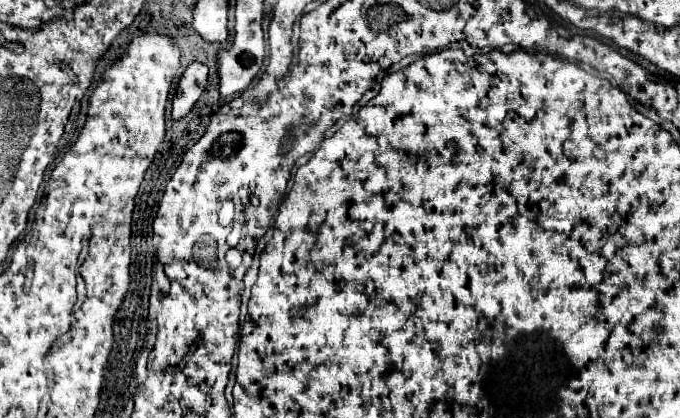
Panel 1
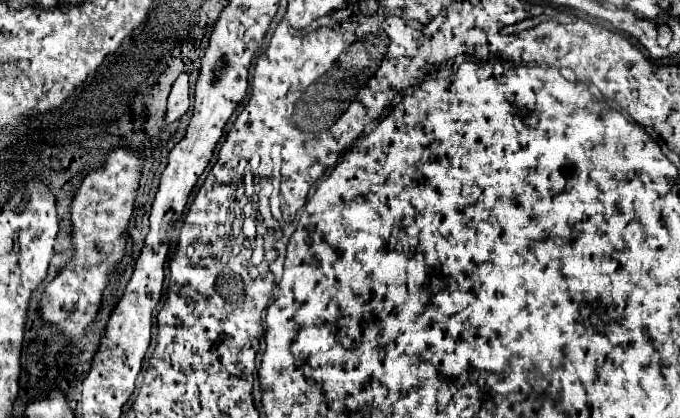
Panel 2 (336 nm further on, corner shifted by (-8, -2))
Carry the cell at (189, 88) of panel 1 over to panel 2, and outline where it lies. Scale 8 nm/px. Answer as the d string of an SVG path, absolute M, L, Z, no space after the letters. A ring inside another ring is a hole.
M181 73L177 77L177 81L171 87L169 93L169 103L167 103L167 121L173 123L177 121L181 115L185 115L189 109L189 75Z

